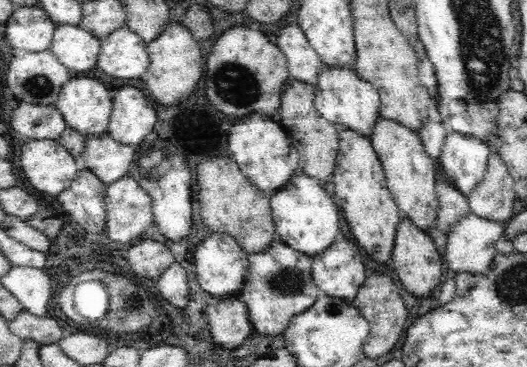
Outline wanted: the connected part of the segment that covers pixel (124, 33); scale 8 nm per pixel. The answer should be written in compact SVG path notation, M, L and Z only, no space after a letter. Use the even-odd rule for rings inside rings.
M120 26L102 39L97 65L117 80L142 78L149 66L147 43L128 26Z

